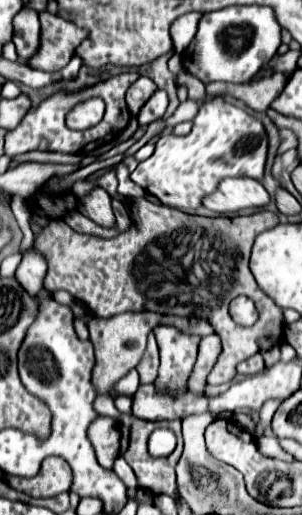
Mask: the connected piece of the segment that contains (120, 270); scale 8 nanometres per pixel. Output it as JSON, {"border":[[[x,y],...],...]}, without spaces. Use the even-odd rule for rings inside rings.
{"border":[[[145,198],[131,200],[128,209],[133,220],[131,230],[121,236],[131,238],[103,240],[97,236],[77,234],[63,220],[51,220],[35,238],[35,252],[39,252],[49,266],[45,290],[67,290],[75,300],[83,302],[93,316],[111,318],[129,310],[145,310],[141,286],[169,288],[169,280],[175,280],[171,288],[181,288],[181,292],[185,292],[181,294],[185,304],[179,304],[179,308],[189,308],[189,314],[209,320],[223,342],[223,352],[207,382],[231,382],[237,374],[235,366],[259,352],[257,340],[261,336],[283,334],[283,316],[279,306],[259,290],[249,270],[253,240],[257,234],[279,224],[277,214],[259,210],[251,216],[237,218],[201,218],[177,208],[157,206]],[[239,294],[253,298],[259,310],[259,322],[249,328],[235,324],[227,310],[229,302]]]}

